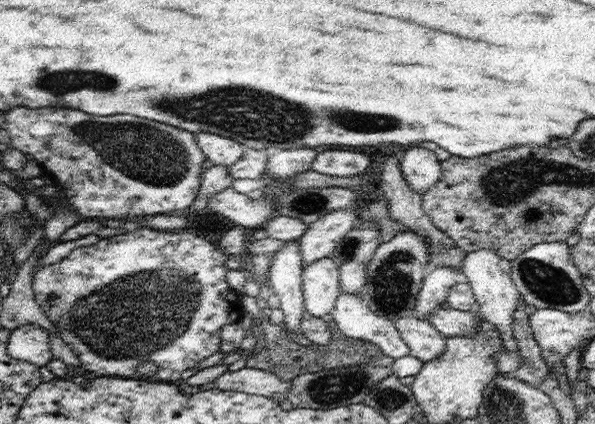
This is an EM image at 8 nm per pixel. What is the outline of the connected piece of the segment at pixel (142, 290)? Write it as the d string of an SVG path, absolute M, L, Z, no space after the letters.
M141 227L133 232L124 231L123 234L113 235L108 238L100 238L97 243L85 247L75 248L65 259L58 260L53 265L43 266L34 271L32 286L36 302L41 305L45 315L53 322L58 334L66 344L78 355L80 365L85 371L91 371L98 376L113 376L114 378L137 377L137 368L145 361L155 361L159 365L155 380L159 382L178 383L181 373L186 369L194 368L201 359L220 351L221 330L227 324L238 322L243 313L241 306L241 294L233 290L227 284L225 275L227 267L225 260L231 258L226 255L217 244L207 241L204 237L189 230L157 230L154 228Z

